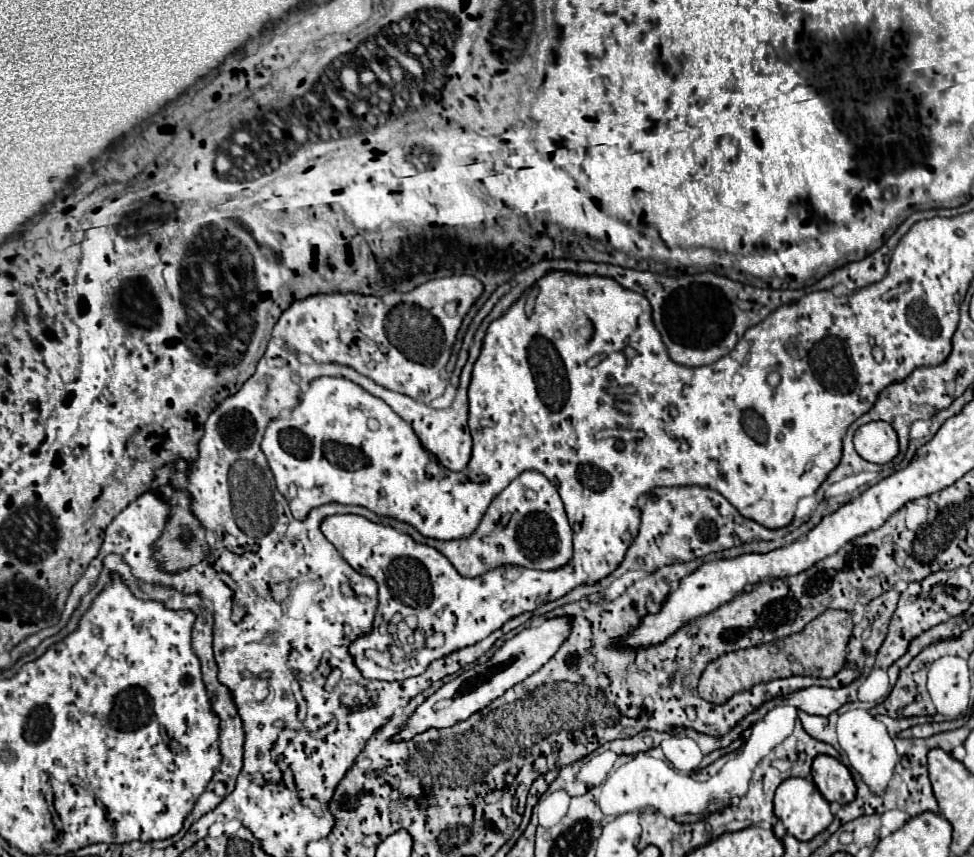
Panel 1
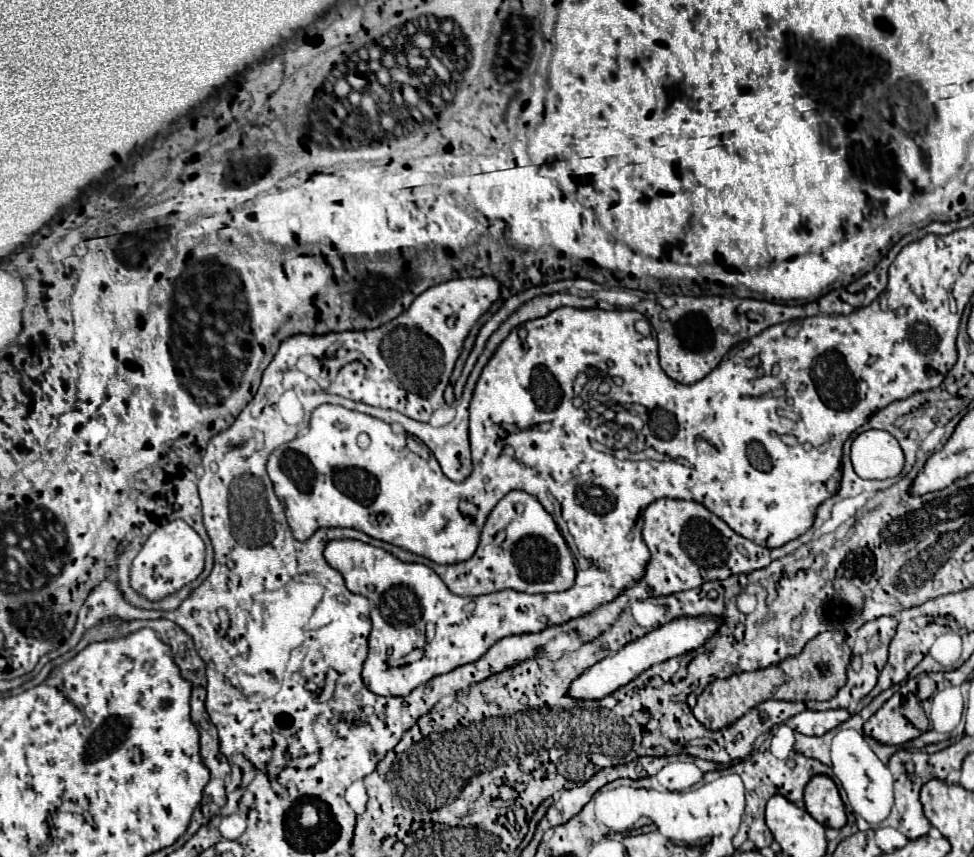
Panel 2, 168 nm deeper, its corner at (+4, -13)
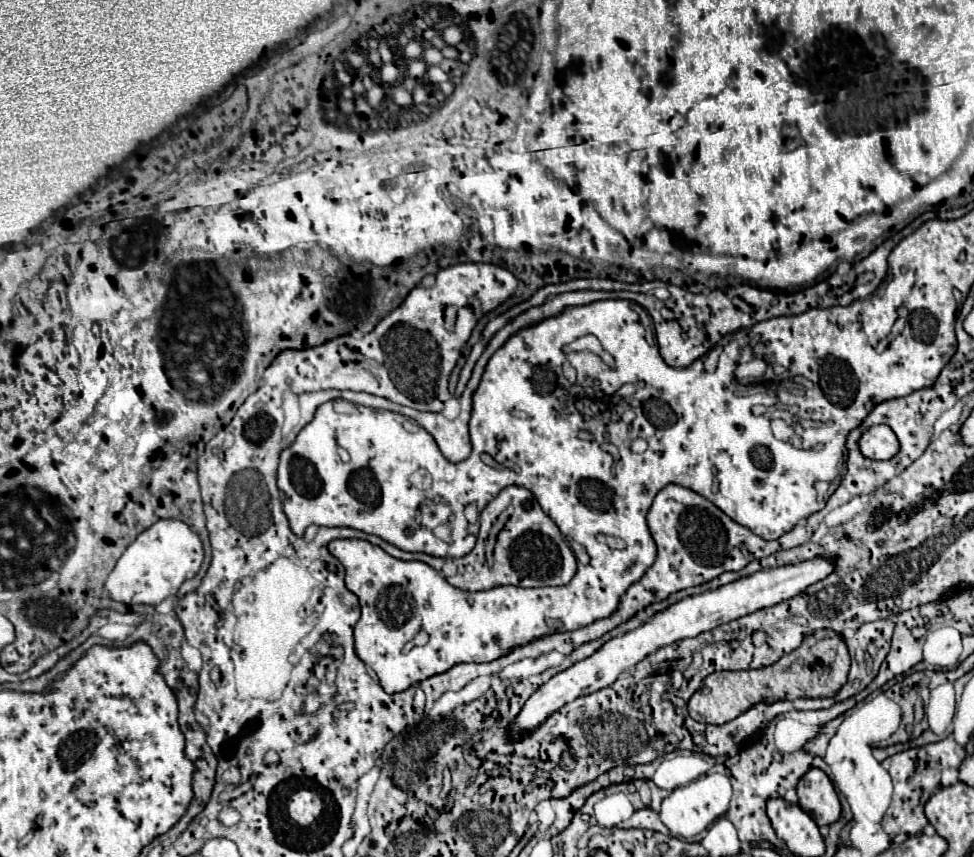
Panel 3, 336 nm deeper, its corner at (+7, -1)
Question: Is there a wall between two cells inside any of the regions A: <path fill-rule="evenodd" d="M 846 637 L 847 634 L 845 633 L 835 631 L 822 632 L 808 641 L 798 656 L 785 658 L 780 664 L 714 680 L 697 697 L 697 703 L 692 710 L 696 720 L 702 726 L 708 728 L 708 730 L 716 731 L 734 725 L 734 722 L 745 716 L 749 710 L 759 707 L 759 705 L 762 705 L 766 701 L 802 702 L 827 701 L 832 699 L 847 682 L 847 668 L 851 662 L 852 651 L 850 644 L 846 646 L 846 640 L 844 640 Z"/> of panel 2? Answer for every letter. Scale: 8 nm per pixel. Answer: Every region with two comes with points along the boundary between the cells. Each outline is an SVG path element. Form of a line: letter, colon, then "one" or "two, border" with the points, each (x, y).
A: one

